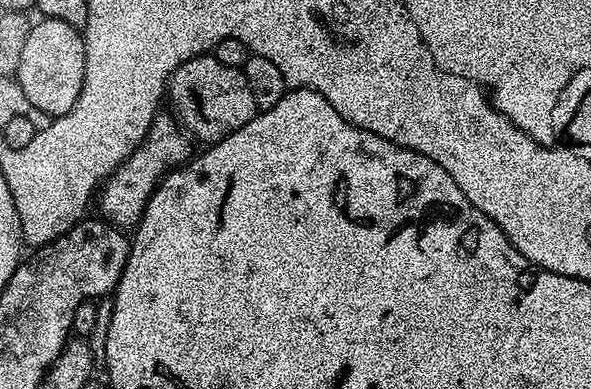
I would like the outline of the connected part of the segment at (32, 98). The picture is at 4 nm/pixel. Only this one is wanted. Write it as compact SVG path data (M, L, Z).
M40 18L32 26L21 53L17 78L21 89L36 112L49 116L64 115L77 105L85 81L85 45L80 28L65 25L65 21Z

